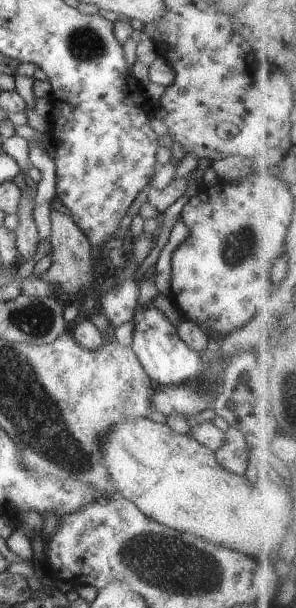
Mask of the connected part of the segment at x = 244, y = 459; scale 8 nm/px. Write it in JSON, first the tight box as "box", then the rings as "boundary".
{"box":[215,427,249,475],"boundary":[[[229,427],[225,434],[225,442],[222,447],[215,450],[216,461],[220,462],[229,472],[245,475],[249,462],[249,451],[247,436],[238,428]]]}

